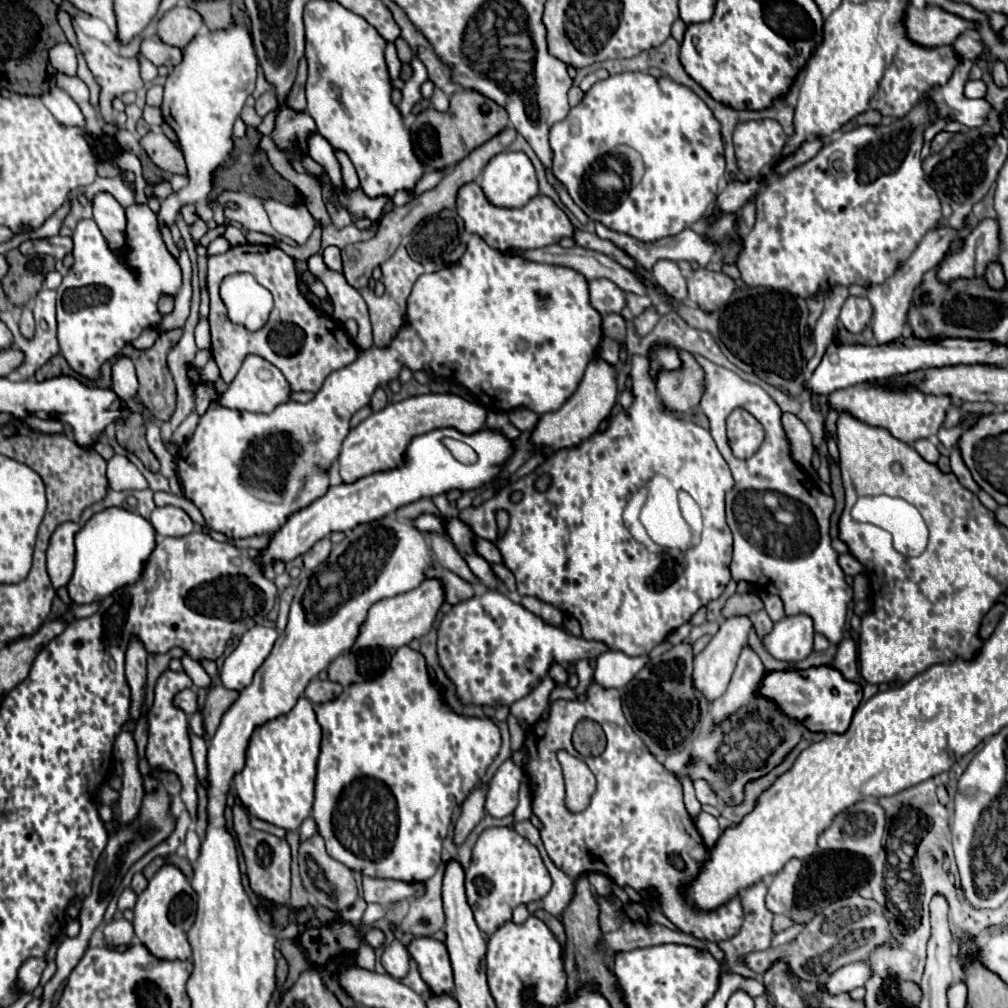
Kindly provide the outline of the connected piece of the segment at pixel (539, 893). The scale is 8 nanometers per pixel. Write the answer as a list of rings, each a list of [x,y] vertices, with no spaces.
[[[488,828],[476,840],[464,884],[478,928],[486,936],[492,936],[500,926],[504,926],[504,922],[512,918],[516,906],[542,900],[552,888],[552,878],[542,862],[538,848],[524,836],[512,828]]]

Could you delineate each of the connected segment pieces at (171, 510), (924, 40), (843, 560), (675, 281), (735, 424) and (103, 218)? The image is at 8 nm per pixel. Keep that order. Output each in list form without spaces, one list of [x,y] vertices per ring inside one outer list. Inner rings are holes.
[[[162,506],[152,512],[150,518],[154,530],[160,536],[186,536],[194,530],[194,522],[190,516],[178,506]]]
[[[908,6],[904,12],[904,30],[910,42],[916,42],[918,46],[946,46],[956,40],[958,34],[972,28],[970,22],[948,14],[936,6],[926,6],[922,10],[916,10],[914,6]]]
[[[840,554],[838,562],[840,562],[840,568],[844,570],[844,574],[848,574],[848,576],[856,576],[862,572],[862,564],[856,558],[852,558],[850,554]]]
[[[668,260],[656,262],[656,266],[652,268],[652,276],[674,300],[678,302],[686,300],[686,280],[676,262],[668,262]]]
[[[738,408],[728,416],[728,442],[734,456],[750,458],[758,450],[762,440],[764,430],[752,414]]]
[[[98,194],[92,200],[94,208],[94,220],[104,234],[106,242],[110,244],[110,250],[118,256],[120,262],[126,262],[128,256],[128,242],[126,242],[126,214],[124,208],[110,196],[110,194]]]

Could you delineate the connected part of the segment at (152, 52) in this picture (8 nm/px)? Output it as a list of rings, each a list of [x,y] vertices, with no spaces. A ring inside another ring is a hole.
[[[146,38],[140,46],[140,54],[144,58],[148,58],[154,66],[176,66],[180,60],[182,60],[182,52],[174,46],[168,46],[160,40],[152,40],[152,38]]]

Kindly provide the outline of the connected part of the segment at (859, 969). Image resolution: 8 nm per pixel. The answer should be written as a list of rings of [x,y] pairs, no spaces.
[[[856,962],[856,964],[848,964],[842,966],[840,970],[836,970],[824,986],[824,990],[828,990],[828,994],[844,994],[850,992],[858,986],[862,986],[870,976],[868,964],[866,962]]]

